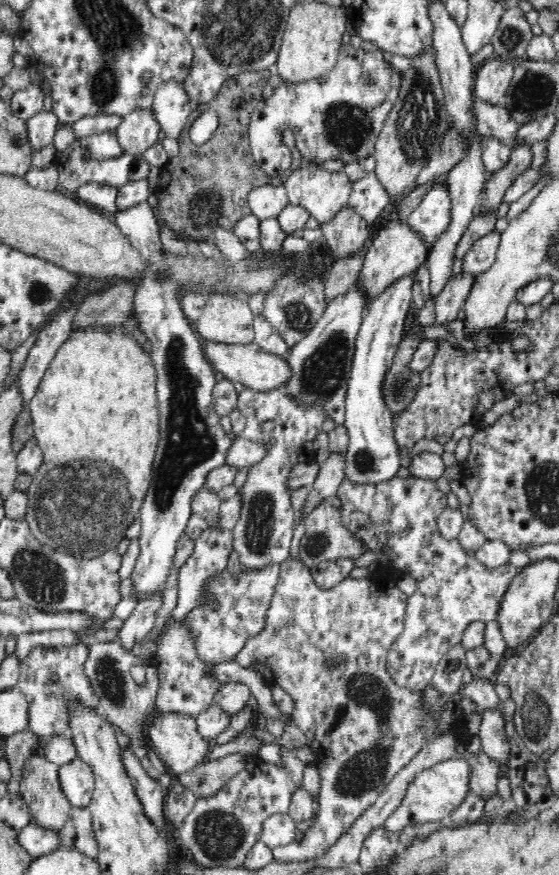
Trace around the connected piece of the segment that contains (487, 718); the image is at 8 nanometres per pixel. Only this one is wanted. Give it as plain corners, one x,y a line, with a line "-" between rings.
480,710
482,715
479,737
480,750
498,763
500,775
508,772
511,746
505,733
504,719
498,711

